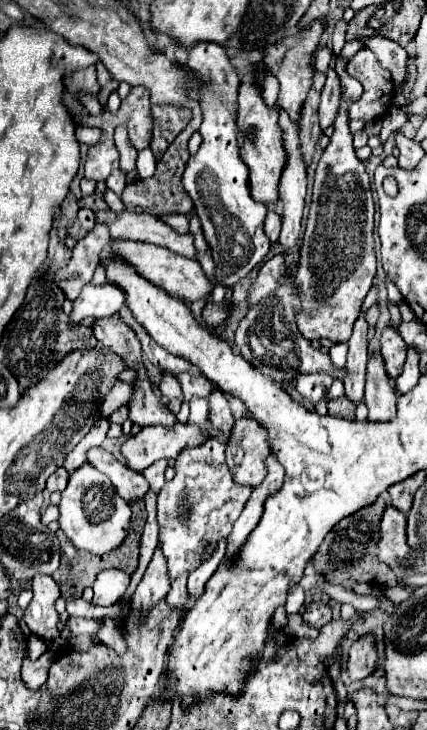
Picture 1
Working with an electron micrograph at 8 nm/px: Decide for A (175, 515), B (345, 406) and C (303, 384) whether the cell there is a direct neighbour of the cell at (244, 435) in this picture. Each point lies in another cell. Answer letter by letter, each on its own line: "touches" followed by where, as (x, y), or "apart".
A: touches (230, 471)
B: apart
C: apart

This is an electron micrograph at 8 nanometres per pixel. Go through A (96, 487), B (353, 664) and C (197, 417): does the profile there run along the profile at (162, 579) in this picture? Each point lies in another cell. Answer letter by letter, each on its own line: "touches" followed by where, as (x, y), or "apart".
A: apart
B: apart
C: apart

